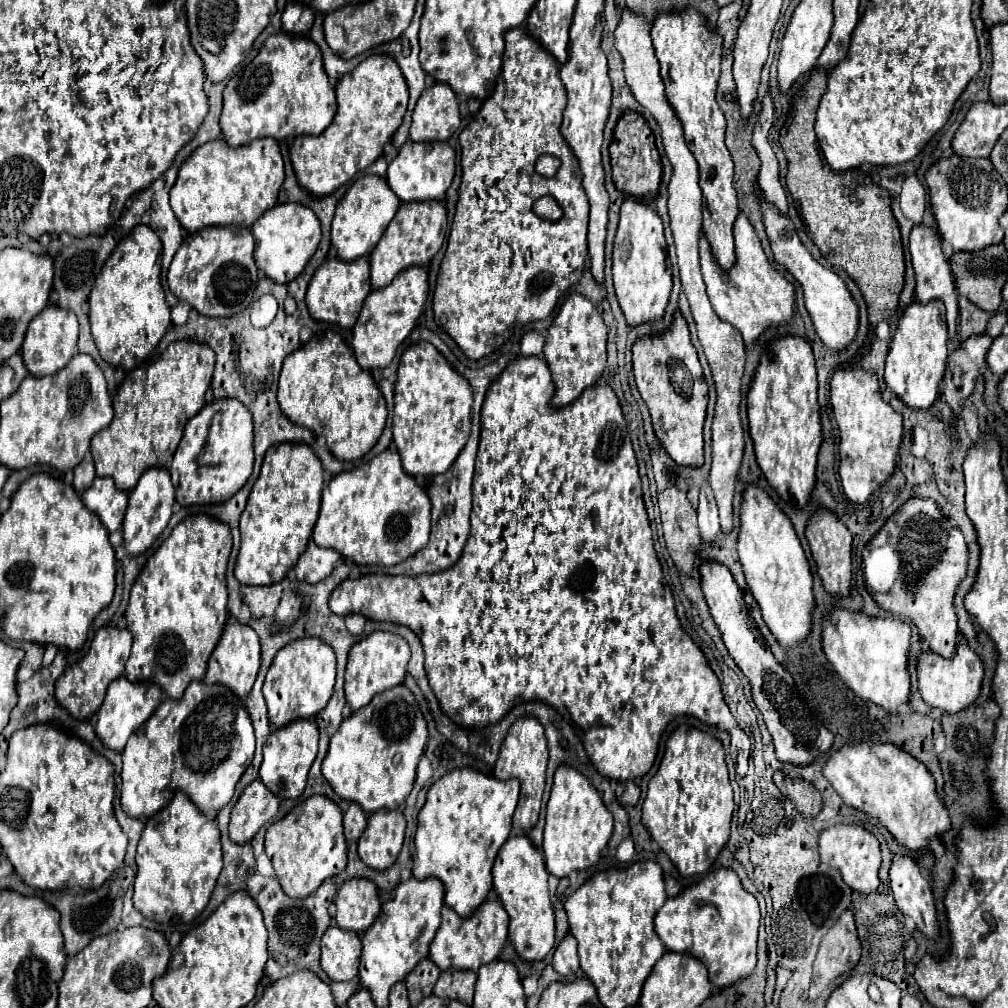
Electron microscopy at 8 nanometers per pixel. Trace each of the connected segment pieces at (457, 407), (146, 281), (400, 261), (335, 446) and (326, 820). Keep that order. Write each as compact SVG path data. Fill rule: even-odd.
M412 344L400 360L394 386L394 442L398 446L402 468L410 476L436 476L448 472L464 448L470 432L472 388L446 358L430 344Z
M148 226L134 228L106 260L90 294L92 336L106 364L134 370L158 346L170 328L170 308L160 284L162 244Z
M442 202L432 204L400 204L400 212L388 224L388 232L380 238L380 244L370 254L370 282L374 290L386 288L394 276L410 266L428 266L434 254L440 250L446 238L446 208Z
M336 332L314 334L308 344L302 344L296 352L292 352L292 356L284 360L280 382L278 382L278 402L284 416L290 422L312 430L316 436L324 436L330 452L344 462L358 460L372 450L372 446L378 442L384 430L386 416L388 416L386 400L378 384L374 382L372 374L358 366L352 348L344 344Z
M310 796L266 830L264 848L276 868L276 878L290 898L310 896L326 878L346 868L346 838L342 810L326 796Z

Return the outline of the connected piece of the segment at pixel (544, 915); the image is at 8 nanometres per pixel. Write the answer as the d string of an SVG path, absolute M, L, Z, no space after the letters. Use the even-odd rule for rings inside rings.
M510 836L496 856L492 876L494 890L510 916L508 940L514 944L516 954L526 962L542 960L554 948L554 910L550 906L548 872L542 854L528 836Z

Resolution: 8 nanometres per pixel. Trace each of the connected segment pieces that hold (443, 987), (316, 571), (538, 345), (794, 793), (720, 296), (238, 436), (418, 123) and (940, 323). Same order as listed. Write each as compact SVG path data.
M444 970L434 986L434 996L472 1004L476 978L476 972L470 970Z
M310 540L306 552L300 556L298 564L294 566L294 572L296 572L298 580L316 584L332 572L336 560L340 560L338 552L332 552L328 548L320 548Z
M528 332L522 342L522 354L524 356L542 356L542 348L544 348L544 336L538 332Z
M778 770L774 772L774 784L782 790L782 794L794 804L796 810L802 812L802 816L816 816L822 808L820 792L812 782L800 780L800 778L788 778L786 772Z
M738 212L734 222L734 242L736 242L736 262L728 272L722 272L718 262L712 256L712 250L708 246L708 240L704 232L700 230L700 268L704 276L704 284L710 296L710 302L716 310L716 314L730 322L744 338L744 344L750 346L758 340L758 336L768 326L786 324L794 314L794 288L792 284L768 262L760 240L744 216L744 212Z
M232 398L206 404L184 428L184 436L170 464L176 502L190 504L222 504L232 498L250 478L254 464L252 450L254 426L252 414L244 404Z
M436 82L424 90L412 112L410 140L432 142L448 140L460 128L460 110L456 96L448 84Z
M932 300L928 304L912 302L904 308L898 326L892 334L892 344L886 356L884 380L888 388L910 408L928 408L940 394L940 380L946 368L948 356L948 328L944 318L944 302Z

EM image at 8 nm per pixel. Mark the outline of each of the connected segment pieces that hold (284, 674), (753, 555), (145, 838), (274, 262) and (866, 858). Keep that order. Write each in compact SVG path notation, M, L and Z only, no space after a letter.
M300 638L286 644L274 658L266 680L264 698L274 726L286 726L298 718L314 718L330 700L336 682L336 656L320 638Z
M748 484L742 492L736 548L746 582L762 610L768 628L776 636L778 644L790 650L796 642L810 634L810 614L814 608L812 572L790 518L780 510L770 494L756 484Z
M174 792L170 802L156 812L156 816L148 818L146 828L142 832L138 852L136 852L136 880L134 880L134 906L144 918L154 920L158 924L172 922L192 922L208 904L218 874L222 870L222 846L220 846L220 830L208 820L200 810L184 796L184 792Z
M276 204L268 212L264 212L260 220L254 222L252 232L256 236L256 250L254 250L256 266L278 284L294 280L304 270L322 238L320 220L308 206L302 204Z
M858 824L828 826L818 836L818 848L820 848L820 858L824 860L824 864L832 864L834 868L838 868L844 882L852 890L870 894L878 888L878 884L880 884L880 880L878 880L880 844L870 830L866 830L864 826L858 826Z

